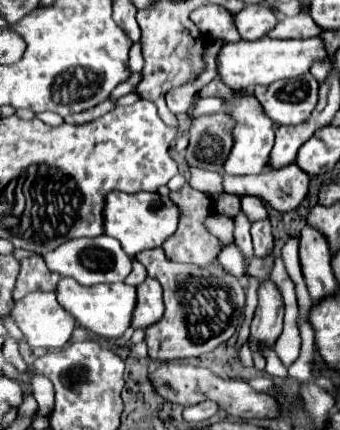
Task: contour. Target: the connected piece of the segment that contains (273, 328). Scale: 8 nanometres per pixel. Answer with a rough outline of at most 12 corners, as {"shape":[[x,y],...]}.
{"shape":[[271,281],[259,287],[249,347],[261,353],[283,331],[283,299]]}

